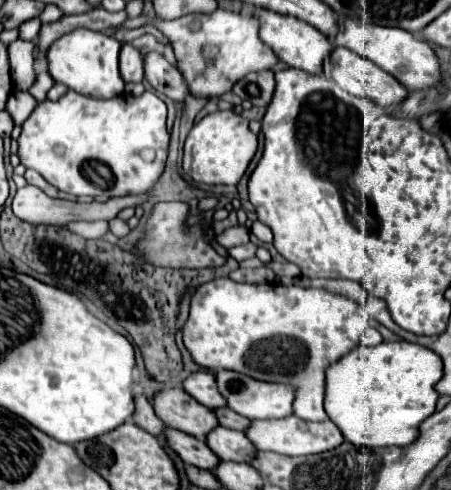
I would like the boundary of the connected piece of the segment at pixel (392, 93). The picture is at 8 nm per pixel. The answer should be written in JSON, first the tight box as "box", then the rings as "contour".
{"box":[324,47,408,107],"contour":[[[334,47],[334,53],[328,57],[328,63],[324,63],[324,73],[334,83],[338,83],[342,89],[346,89],[348,93],[358,95],[358,97],[368,97],[382,107],[398,105],[408,95],[406,87],[396,83],[396,79],[392,79],[392,75],[388,75],[384,69],[376,67],[370,59],[364,59],[364,57],[356,55],[354,51],[348,51],[344,47]]]}

